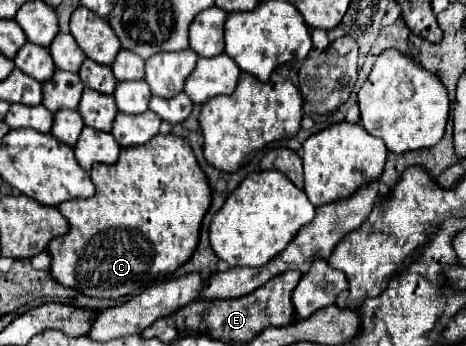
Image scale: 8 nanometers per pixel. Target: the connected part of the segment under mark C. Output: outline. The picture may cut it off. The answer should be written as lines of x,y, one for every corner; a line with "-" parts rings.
156,135
150,143
122,149
114,167
94,165
90,169
90,177
96,185
94,197
66,201
58,207
68,219
70,229
66,235
54,237
46,247
52,257
50,275
54,281
76,289
86,297
120,299
164,275
174,273
192,257
212,195
188,141
176,135

